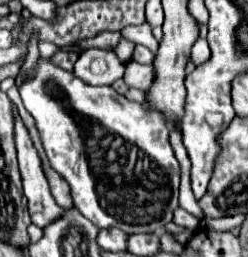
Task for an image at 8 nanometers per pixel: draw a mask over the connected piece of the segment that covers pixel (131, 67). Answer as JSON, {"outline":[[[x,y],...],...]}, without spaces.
{"outline":[[[130,62],[126,64],[126,76],[124,76],[126,84],[130,88],[140,88],[140,90],[146,90],[154,84],[156,80],[156,74],[154,74],[154,66],[144,66],[144,64],[138,64],[138,62]]]}

